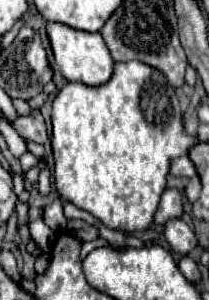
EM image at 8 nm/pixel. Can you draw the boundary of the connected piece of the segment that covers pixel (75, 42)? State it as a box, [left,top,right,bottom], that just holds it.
[46,22,116,86]

